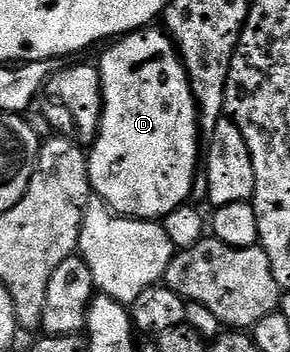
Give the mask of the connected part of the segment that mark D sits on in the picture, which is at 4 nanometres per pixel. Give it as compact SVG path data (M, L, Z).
M148 26L140 28L137 32L128 32L118 37L114 42L108 43L104 48L107 49L104 50L103 57L97 60L99 77L103 87L103 113L99 119L99 132L95 136L94 144L90 145L87 158L91 191L117 216L131 216L135 220L153 220L159 222L166 218L173 210L184 207L192 199L191 188L194 186L197 169L201 164L199 115L195 113L195 99L191 93L187 71L183 69L183 62L179 59L178 52L175 51L175 44L171 41L171 37L159 26Z

